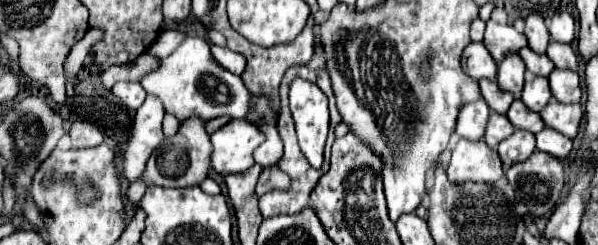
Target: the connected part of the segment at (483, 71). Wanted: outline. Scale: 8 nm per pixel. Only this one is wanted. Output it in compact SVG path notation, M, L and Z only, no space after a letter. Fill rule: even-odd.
M473 42L465 48L465 52L463 52L463 70L473 80L481 80L481 78L495 80L497 78L497 64L491 58L491 54L485 48L483 42Z

